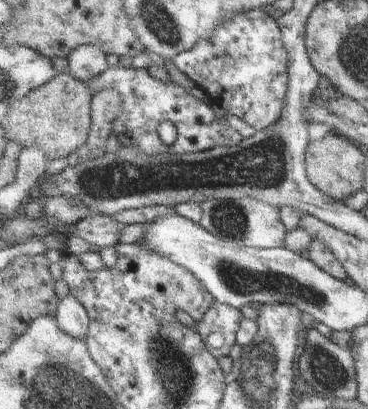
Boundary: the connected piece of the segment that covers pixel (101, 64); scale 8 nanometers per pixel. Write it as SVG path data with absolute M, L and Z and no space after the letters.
M93 44L78 47L72 51L67 59L66 72L86 84L89 79L99 77L101 73L105 73L109 69L107 54L100 47Z

